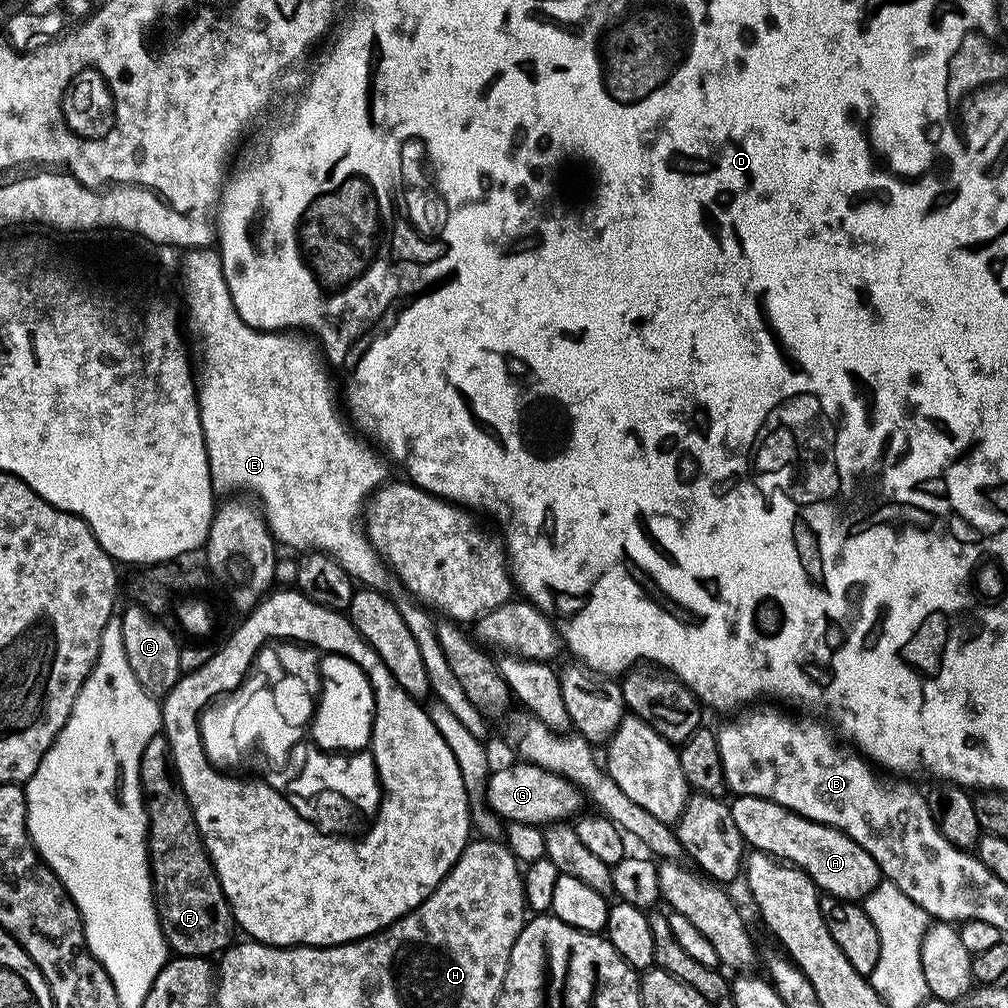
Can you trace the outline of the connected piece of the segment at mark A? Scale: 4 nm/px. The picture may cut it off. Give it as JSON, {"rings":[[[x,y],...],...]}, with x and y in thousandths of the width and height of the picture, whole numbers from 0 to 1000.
{"rings":[[[732,790],[724,801],[728,819],[732,819],[739,838],[796,862],[814,886],[853,895],[873,878],[873,860],[867,851],[830,821],[808,815],[760,792]]]}

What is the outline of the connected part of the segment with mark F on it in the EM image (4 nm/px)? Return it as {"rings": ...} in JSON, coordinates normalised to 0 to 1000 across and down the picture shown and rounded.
{"rings":[[[161,728],[149,732],[141,748],[139,780],[147,803],[147,852],[159,922],[174,947],[213,949],[231,936],[230,900],[194,821],[188,796],[169,765],[167,734]]]}

